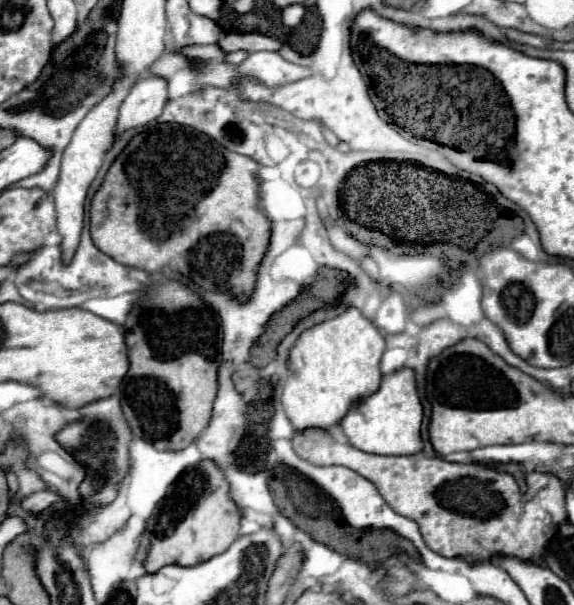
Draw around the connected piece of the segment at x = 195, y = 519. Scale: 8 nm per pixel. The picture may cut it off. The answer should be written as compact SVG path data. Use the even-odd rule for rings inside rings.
M202 460L182 472L178 480L168 486L170 490L148 524L148 530L154 536L146 566L148 572L158 572L158 568L166 564L198 564L210 556L226 552L226 548L240 536L242 512L230 494L224 470L216 462Z

